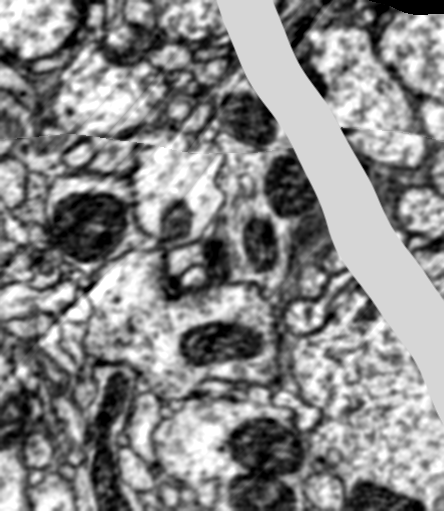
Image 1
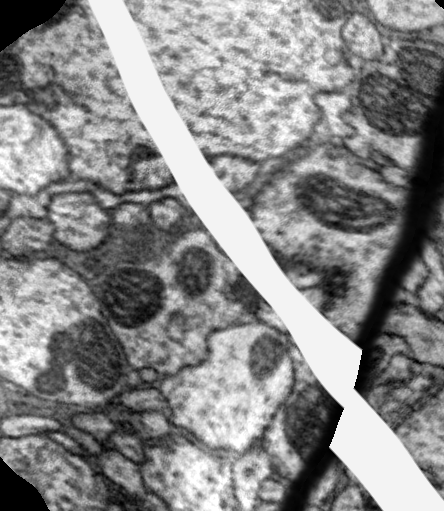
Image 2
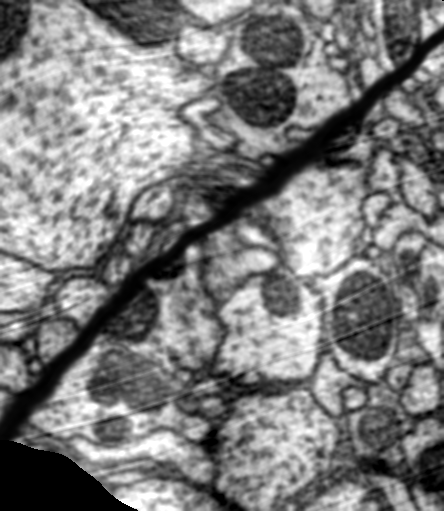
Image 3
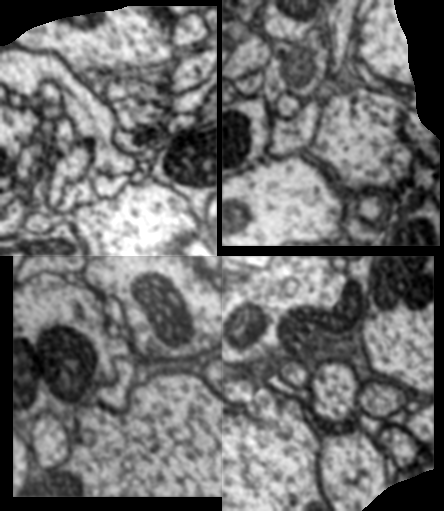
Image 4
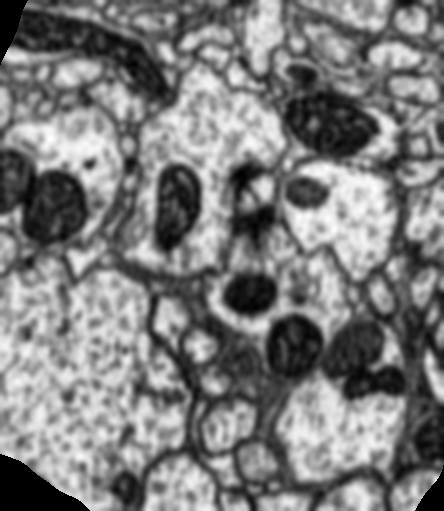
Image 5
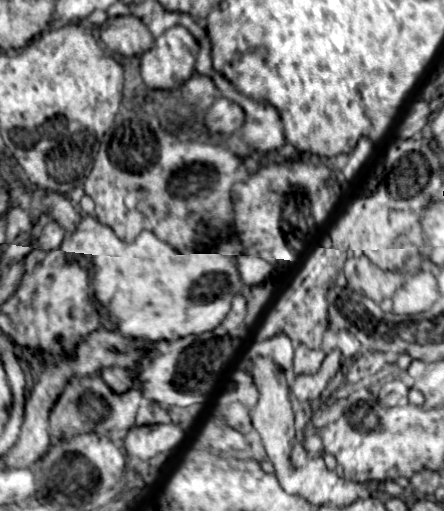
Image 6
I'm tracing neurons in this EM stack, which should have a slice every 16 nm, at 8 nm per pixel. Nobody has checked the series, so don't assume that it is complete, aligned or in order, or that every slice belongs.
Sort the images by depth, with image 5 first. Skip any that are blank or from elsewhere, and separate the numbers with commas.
5, 6, 2, 1, 4, 3

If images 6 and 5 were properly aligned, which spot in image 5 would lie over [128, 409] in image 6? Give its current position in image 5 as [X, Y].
[423, 122]

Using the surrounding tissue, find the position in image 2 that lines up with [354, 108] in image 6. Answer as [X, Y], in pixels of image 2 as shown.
[282, 86]

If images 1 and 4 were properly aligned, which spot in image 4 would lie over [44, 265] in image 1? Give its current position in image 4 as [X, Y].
[147, 135]

